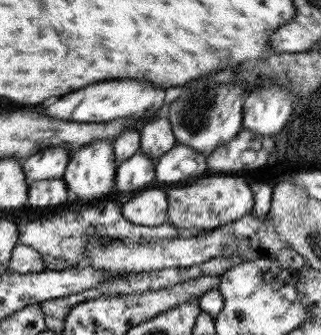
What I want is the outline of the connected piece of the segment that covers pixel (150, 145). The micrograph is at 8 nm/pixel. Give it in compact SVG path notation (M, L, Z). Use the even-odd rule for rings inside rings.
M162 109L147 124L141 126L140 132L140 151L153 161L169 152L177 144L167 112L163 114Z

